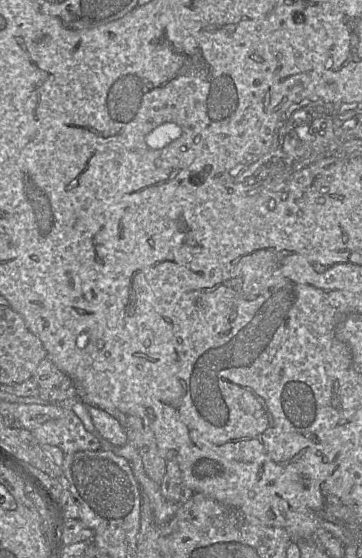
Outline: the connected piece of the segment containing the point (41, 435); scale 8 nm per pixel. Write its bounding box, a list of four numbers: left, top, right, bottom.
[31,410,101,454]

